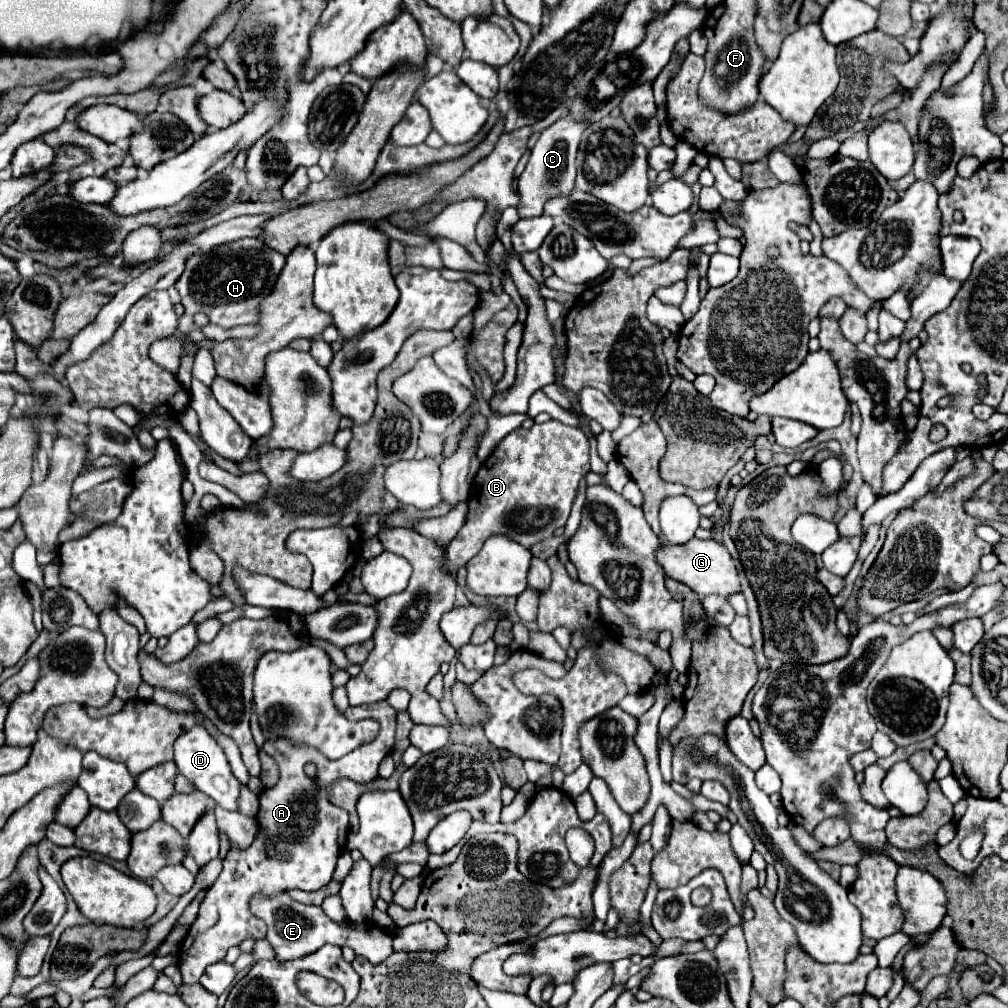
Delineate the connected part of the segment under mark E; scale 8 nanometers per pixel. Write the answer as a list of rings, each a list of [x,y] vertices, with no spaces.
[[[252,898],[250,900],[250,912],[264,920],[268,926],[266,940],[274,948],[274,960],[286,962],[294,958],[302,958],[308,954],[314,954],[324,944],[336,944],[336,946],[348,946],[356,952],[356,956],[364,956],[372,964],[380,964],[384,958],[392,954],[392,934],[378,928],[374,922],[370,924],[356,924],[356,922],[332,922],[320,906],[306,906],[298,904],[292,898]]]

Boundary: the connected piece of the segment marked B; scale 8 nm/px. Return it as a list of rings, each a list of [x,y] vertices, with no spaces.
[[[556,420],[534,424],[530,430],[512,430],[480,466],[472,482],[468,518],[444,552],[444,570],[454,574],[478,554],[488,538],[498,534],[508,536],[526,548],[550,538],[558,526],[566,524],[580,480],[588,470],[588,438],[582,430]]]

